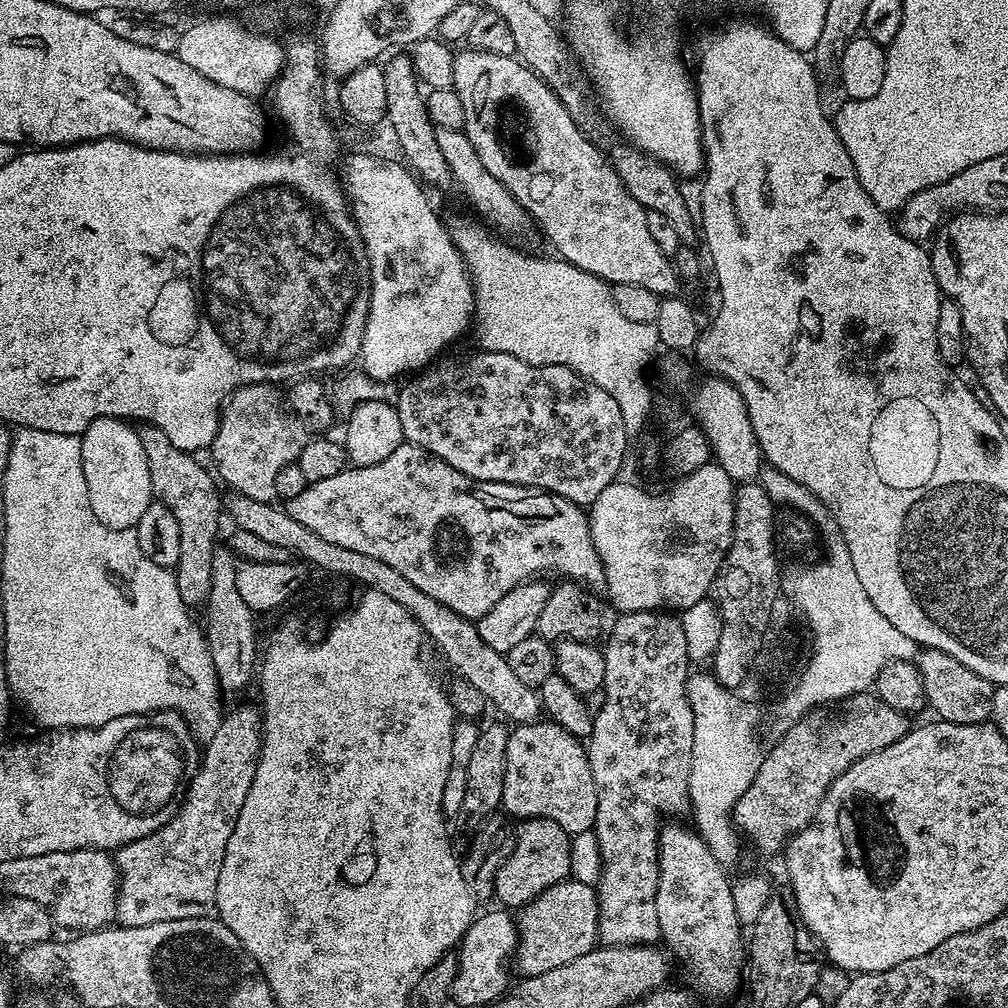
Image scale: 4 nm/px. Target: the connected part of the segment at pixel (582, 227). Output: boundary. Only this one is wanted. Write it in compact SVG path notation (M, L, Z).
M475 50L457 51L454 55L454 78L451 89L462 100L465 111L463 132L470 138L482 166L518 198L533 221L540 223L544 236L556 247L555 255L569 260L578 270L586 270L613 286L629 284L646 287L660 298L679 293L682 287L676 265L658 246L646 226L649 212L626 190L622 178L609 164L607 155L593 146L578 130L574 118L562 102L538 78L527 64L516 56L486 54Z

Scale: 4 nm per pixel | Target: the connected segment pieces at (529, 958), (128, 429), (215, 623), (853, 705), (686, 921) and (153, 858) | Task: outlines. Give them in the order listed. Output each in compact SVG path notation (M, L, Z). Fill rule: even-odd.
M571 878L559 880L554 886L546 889L538 898L525 904L518 912L518 943L514 953L514 968L520 971L521 977L546 974L546 970L555 970L558 966L566 966L582 954L597 947L598 918L600 917L600 898L593 885L578 882Z
M103 416L81 433L79 441L83 477L94 516L112 530L135 528L148 505L154 502L148 455L142 447L139 431L127 421Z
M217 546L214 550L214 562L210 570L210 594L206 611L208 611L208 624L206 623L206 639L210 658L214 662L214 670L220 679L221 689L225 693L240 692L248 683L253 683L254 669L258 664L258 648L256 652L256 620L257 617L246 606L242 593L238 591L236 570L237 557L228 546Z
M874 694L850 696L843 701L844 712L827 720L819 714L809 715L798 722L785 737L775 744L769 752L764 753L762 766L758 766L758 774L754 774L754 782L746 786L746 794L738 800L732 811L732 823L738 826L738 831L745 841L748 840L760 852L772 856L781 851L788 841L802 831L814 818L818 806L823 802L826 790L851 764L858 762L866 754L874 754L902 738L910 727L909 717L905 713L894 710L894 706L886 706Z
M668 822L660 829L660 869L658 870L658 926L663 943L673 957L684 963L688 971L691 991L697 997L732 996L736 987L742 984L742 925L734 910L733 881L728 880L725 865L710 854L710 846L701 838L700 833L688 828L684 822Z
M244 704L221 719L214 738L203 745L202 755L194 778L188 783L184 803L154 834L138 838L126 846L115 849L116 871L119 872L119 891L116 894L115 923L125 928L150 926L150 922L174 922L182 918L208 916L213 911L218 890L218 873L222 871L222 858L226 858L226 842L234 834L238 814L246 794L250 794L250 782L254 782L254 770L258 770L260 747L264 741L262 712L259 707L251 708Z

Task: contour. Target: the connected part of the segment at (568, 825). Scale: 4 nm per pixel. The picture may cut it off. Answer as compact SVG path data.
M547 718L530 724L517 723L509 731L506 745L501 805L512 818L546 818L558 822L558 826L570 834L593 831L598 814L598 790L594 786L594 774L590 774L588 750L581 737L562 730L562 726Z

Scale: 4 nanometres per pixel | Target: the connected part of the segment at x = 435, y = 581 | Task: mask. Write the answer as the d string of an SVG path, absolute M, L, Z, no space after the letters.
M402 443L397 446L394 450L394 454L390 458L384 458L382 462L377 464L371 464L370 466L346 466L338 474L334 474L331 478L322 478L322 482L314 482L306 486L306 490L302 490L302 494L298 494L298 498L287 501L286 511L288 512L290 518L294 518L296 522L300 522L302 526L306 527L308 530L313 531L314 534L318 534L319 538L324 538L327 542L334 542L337 546L344 546L349 550L356 550L361 554L366 554L367 557L378 558L381 562L386 562L391 569L398 570L398 573L402 574L407 581L412 582L419 590L422 590L423 593L428 594L431 598L437 599L444 606L448 606L450 610L454 611L455 614L461 615L462 618L471 620L473 622L481 620L483 616L488 612L494 610L494 606L498 602L502 602L502 598L506 598L506 594L510 590L514 590L519 584L525 584L527 580L539 577L540 572L553 572L554 575L560 576L556 578L563 578L568 582L575 582L577 584L583 584L585 588L589 590L596 590L604 584L604 567L602 566L602 558L598 554L598 550L594 542L592 541L592 526L590 523L590 516L587 511L581 505L570 502L566 498L562 498L558 494L553 492L544 492L540 488L527 488L526 486L518 486L517 484L503 484L502 482L486 482L485 480L473 480L469 478L466 474L462 474L458 470L454 470L454 466L450 466L446 462L442 462L442 458L438 458L434 454L430 454L425 450L425 448L419 448L417 444Z

